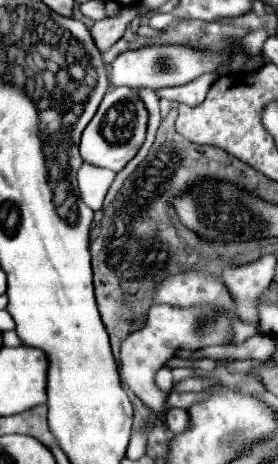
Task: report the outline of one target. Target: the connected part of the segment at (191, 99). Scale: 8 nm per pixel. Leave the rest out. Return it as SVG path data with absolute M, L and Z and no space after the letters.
M203 73L199 75L197 79L193 79L191 83L185 83L185 85L179 85L179 87L165 87L165 89L157 89L157 97L161 99L171 99L171 101L177 101L177 103L187 103L187 105L199 105L209 87L213 85L213 81L217 79L215 73Z

